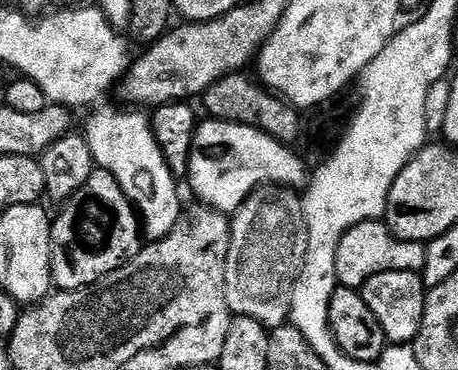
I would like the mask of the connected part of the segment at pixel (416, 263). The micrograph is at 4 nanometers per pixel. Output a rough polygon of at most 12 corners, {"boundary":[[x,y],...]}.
{"boundary":[[383,221],[354,225],[336,254],[339,286],[423,272],[426,246]]}

